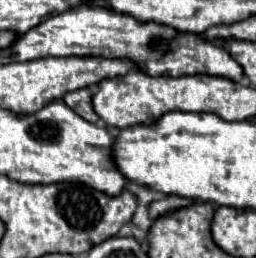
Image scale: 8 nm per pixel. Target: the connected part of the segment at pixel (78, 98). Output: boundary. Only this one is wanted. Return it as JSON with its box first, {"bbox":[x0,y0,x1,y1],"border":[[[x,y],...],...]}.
{"bbox":[62,88,100,124],"border":[[[82,88],[82,90],[74,90],[74,92],[68,92],[62,100],[68,108],[72,108],[78,116],[82,116],[84,120],[96,124],[100,120],[100,116],[94,112],[94,106],[92,106],[92,98],[94,98],[94,92],[90,88]]]}

